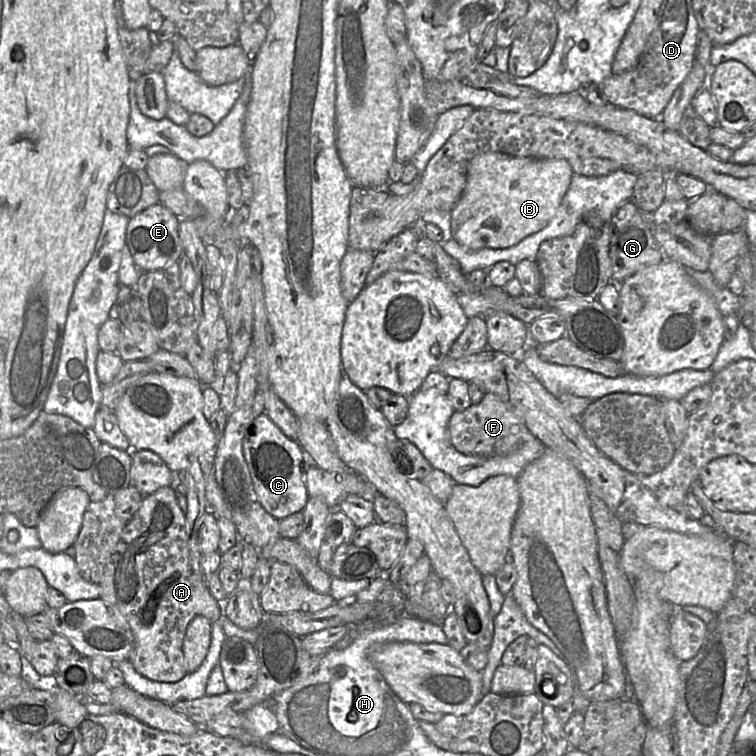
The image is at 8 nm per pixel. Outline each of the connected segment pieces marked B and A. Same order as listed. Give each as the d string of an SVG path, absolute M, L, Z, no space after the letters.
M501 152L476 155L469 163L465 189L451 210L452 238L471 250L503 249L518 244L548 225L566 193L573 170L565 159L515 157Z
M166 486L158 489L152 494L144 495L140 508L131 518L131 520L126 523L120 535L120 539L105 566L105 571L99 584L101 587L101 599L117 611L119 611L119 613L127 621L133 633L134 648L129 658L130 662L133 664L137 672L153 681L175 683L188 674L188 670L186 669L184 663L183 642L187 627L196 616L204 616L208 618L212 623L216 622L220 618L221 614L225 616L224 602L218 602L213 597L213 595L209 591L206 578L203 576L202 571L201 574L197 574L191 568L188 542L189 535L186 531L186 517L179 506L174 489L171 486Z

